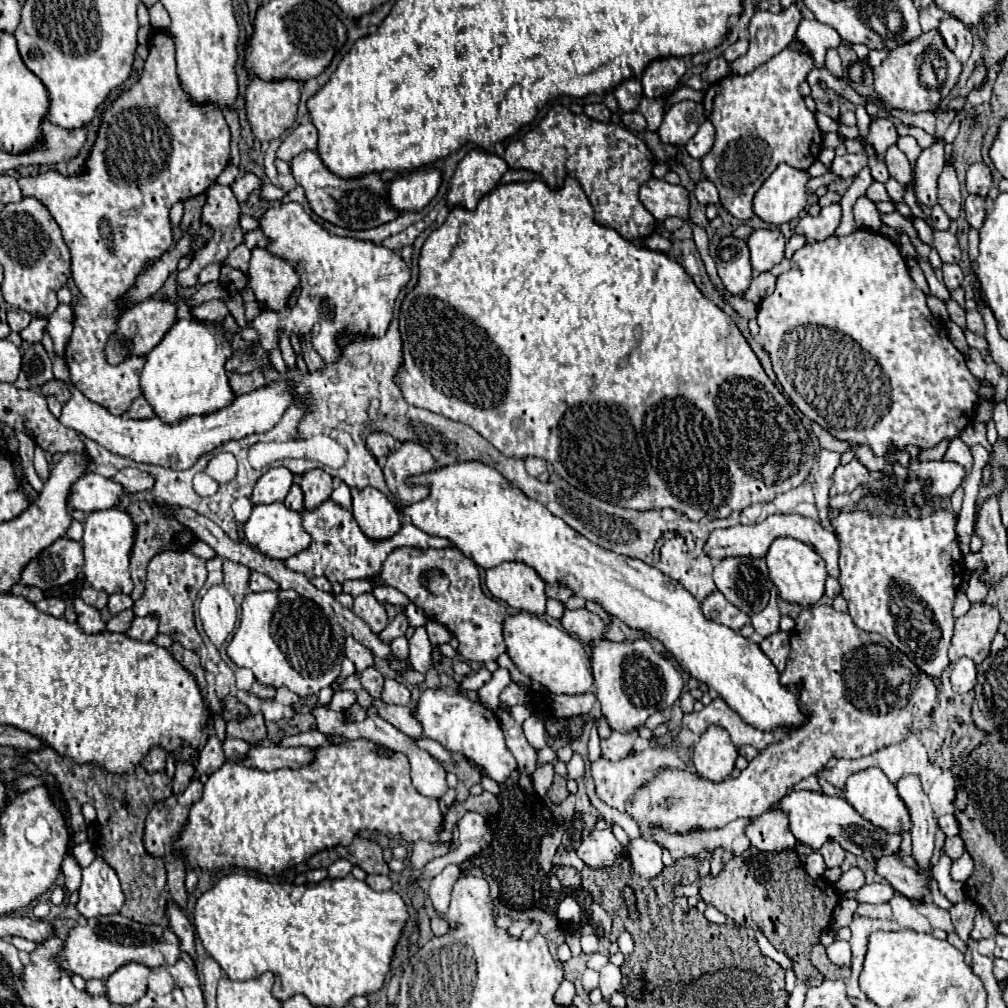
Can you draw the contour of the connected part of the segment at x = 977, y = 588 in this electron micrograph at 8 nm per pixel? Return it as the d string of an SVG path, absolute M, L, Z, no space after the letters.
M971 574L971 580L969 580L969 588L967 588L967 598L971 604L981 604L987 596L987 584L983 584L979 580L979 574Z

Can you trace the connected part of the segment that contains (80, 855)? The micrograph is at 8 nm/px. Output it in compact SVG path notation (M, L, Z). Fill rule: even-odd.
M87 842L87 844L77 844L77 846L73 846L73 850L71 850L71 856L77 860L77 864L79 864L81 868L89 866L89 864L95 860L93 846L91 846L89 842Z

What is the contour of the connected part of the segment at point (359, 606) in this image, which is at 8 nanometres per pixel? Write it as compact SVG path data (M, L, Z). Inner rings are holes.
M371 592L359 594L359 596L355 598L353 614L359 616L375 634L381 632L381 630L387 626L387 612L385 612L385 606L383 606Z

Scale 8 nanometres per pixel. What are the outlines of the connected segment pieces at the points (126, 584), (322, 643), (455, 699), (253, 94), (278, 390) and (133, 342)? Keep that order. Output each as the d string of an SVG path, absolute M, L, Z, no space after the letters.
M97 510L85 520L83 550L85 550L85 580L95 590L105 590L107 594L125 592L131 594L133 582L129 576L129 552L133 548L133 522L127 512L121 510Z
M293 590L249 592L227 656L237 666L253 670L261 684L287 686L297 696L311 696L337 680L345 656L345 630L335 618L327 618L313 600Z
M443 688L425 690L417 702L415 718L423 726L423 736L439 742L449 752L463 754L469 762L483 768L483 772L495 782L505 782L505 778L517 770L517 762L505 744L505 736L495 712L483 708L479 702Z
M261 78L251 80L251 84L245 90L245 116L255 140L269 142L273 138L279 138L293 124L301 86L303 82L297 80L281 80L281 82L265 82Z
M45 330L41 343L52 360L54 377L64 381L71 390L71 398L63 406L63 412L59 418L61 424L87 436L89 440L97 442L99 446L107 448L113 454L127 456L127 458L131 458L135 462L143 462L143 464L157 464L157 466L173 468L173 470L187 470L197 462L197 458L201 454L215 450L223 442L239 440L247 434L271 430L281 420L281 416L289 408L289 404L293 402L293 396L291 396L287 384L279 382L279 384L269 384L265 388L253 390L245 396L237 396L229 406L225 406L213 414L189 416L173 426L165 424L157 416L153 416L149 420L133 420L129 416L113 416L103 406L87 400L71 383L66 362L63 358L55 355L53 341L47 330Z
M149 298L141 304L135 304L133 308L125 310L117 320L117 330L109 336L109 340L105 344L107 362L117 366L129 356L149 354L161 342L161 336L165 336L165 332L175 324L175 320L177 320L175 310L177 308L169 300L159 300L159 298Z

